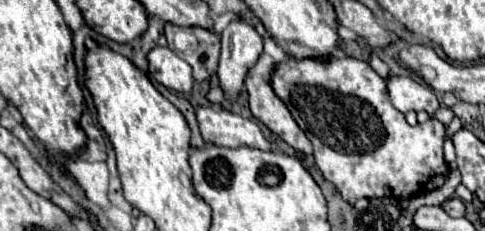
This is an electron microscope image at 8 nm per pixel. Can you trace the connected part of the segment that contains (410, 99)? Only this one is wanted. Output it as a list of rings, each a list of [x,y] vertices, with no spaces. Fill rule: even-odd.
[[[389,75],[385,79],[387,85],[387,93],[391,103],[401,111],[427,111],[429,115],[435,113],[435,109],[439,107],[439,101],[435,97],[435,91],[425,85],[425,83],[417,83],[411,77],[401,77],[401,75]]]

